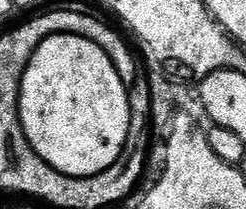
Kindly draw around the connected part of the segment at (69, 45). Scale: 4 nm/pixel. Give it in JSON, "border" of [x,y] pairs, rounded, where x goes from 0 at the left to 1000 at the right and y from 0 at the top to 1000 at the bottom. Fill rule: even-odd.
{"border":[[[293,158],[183,187],[73,416],[93,622],[199,799],[289,847],[386,842],[500,746],[541,612],[524,416],[394,196]]]}

